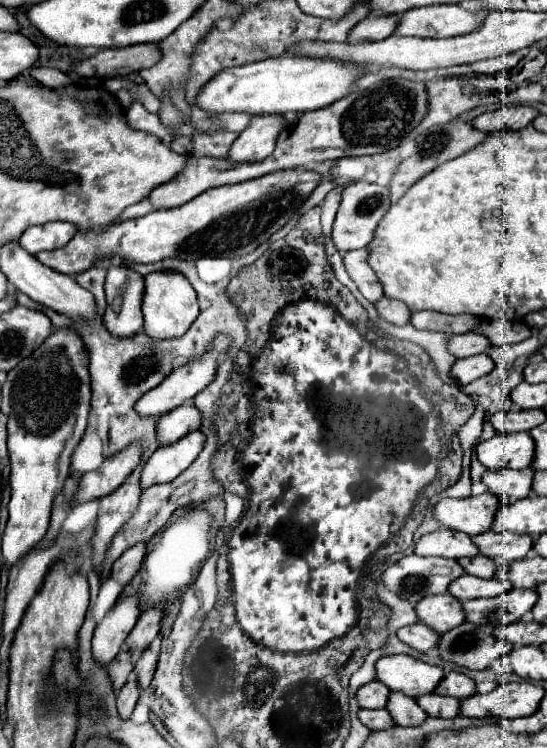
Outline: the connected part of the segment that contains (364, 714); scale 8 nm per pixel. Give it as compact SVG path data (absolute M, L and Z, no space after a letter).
M359 709L359 721L369 727L371 731L381 731L385 727L393 727L393 719L389 715L387 709L377 709L377 711L371 711L371 709Z

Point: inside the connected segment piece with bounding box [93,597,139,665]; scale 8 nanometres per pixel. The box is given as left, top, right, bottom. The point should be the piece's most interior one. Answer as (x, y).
(113, 630)

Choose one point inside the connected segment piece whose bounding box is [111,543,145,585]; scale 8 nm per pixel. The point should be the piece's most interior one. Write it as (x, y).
(123, 569)

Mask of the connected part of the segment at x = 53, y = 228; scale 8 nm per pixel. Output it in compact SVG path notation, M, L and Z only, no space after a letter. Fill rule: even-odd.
M53 221L47 225L29 227L29 231L25 231L19 241L21 241L23 249L27 249L31 255L35 255L37 251L63 247L75 233L77 233L77 229L73 227L73 223Z

